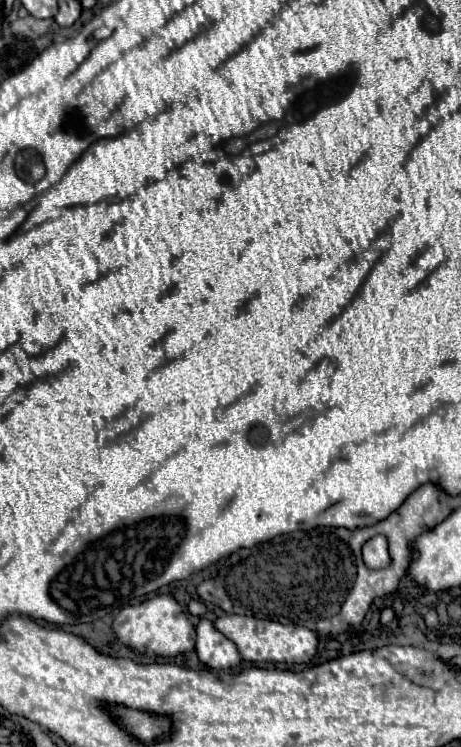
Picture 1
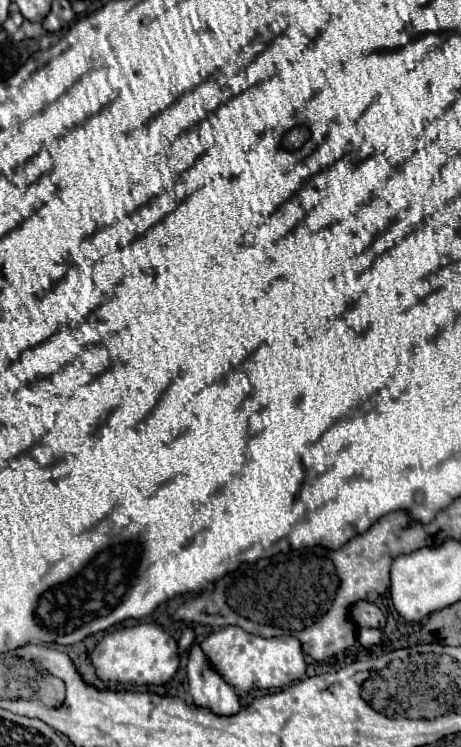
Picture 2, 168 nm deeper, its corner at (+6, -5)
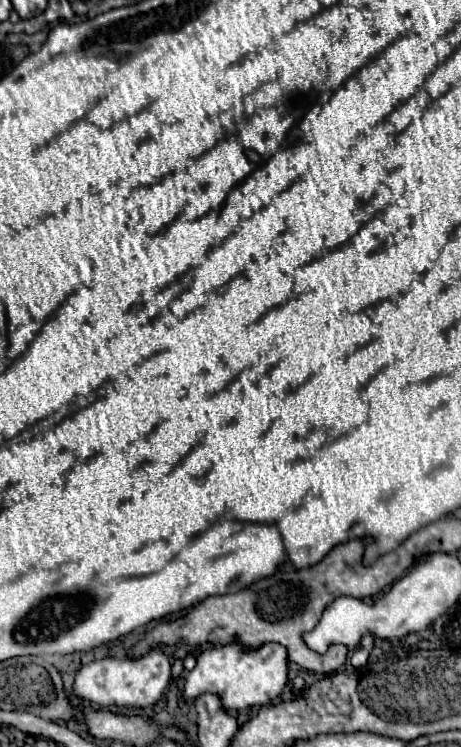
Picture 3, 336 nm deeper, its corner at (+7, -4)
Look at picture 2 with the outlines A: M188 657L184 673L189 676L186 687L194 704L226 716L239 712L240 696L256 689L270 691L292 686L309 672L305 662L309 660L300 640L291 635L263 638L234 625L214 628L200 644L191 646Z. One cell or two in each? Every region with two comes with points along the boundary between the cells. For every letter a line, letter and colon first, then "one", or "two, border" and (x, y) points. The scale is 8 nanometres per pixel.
A: two, border (200, 644), (208, 661), (240, 695)

